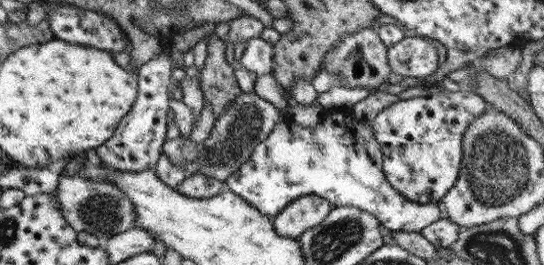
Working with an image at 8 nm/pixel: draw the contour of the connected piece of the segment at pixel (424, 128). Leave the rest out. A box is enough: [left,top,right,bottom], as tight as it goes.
[368,87,485,205]

